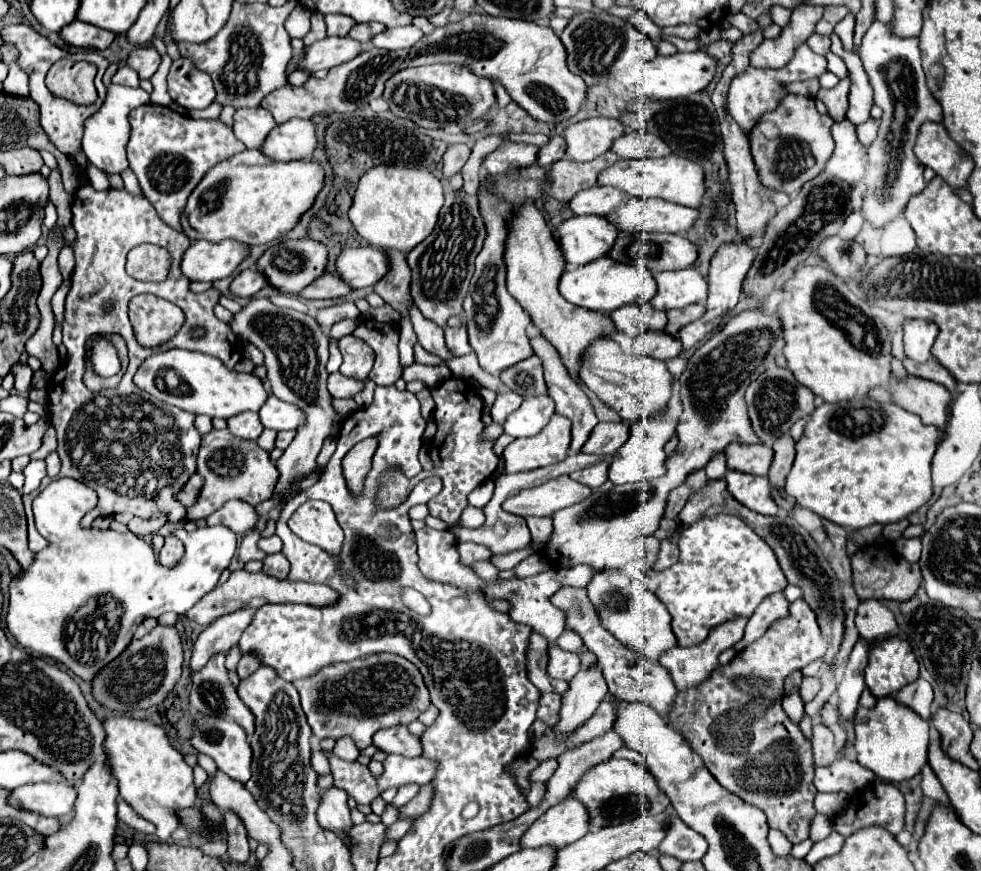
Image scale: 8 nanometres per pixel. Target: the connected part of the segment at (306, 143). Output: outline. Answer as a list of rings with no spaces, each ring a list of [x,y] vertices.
[[[292,118],[284,124],[278,124],[274,132],[266,138],[262,152],[272,160],[290,162],[290,160],[306,160],[312,158],[318,146],[316,124],[312,120]]]

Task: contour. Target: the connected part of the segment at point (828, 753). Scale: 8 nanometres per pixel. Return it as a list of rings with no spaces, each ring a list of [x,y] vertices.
[[[816,722],[812,726],[812,750],[814,750],[814,762],[816,766],[828,766],[836,760],[834,756],[834,734],[828,726]]]

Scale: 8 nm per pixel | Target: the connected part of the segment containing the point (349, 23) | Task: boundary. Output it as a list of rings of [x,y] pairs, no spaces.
[[[326,14],[326,28],[328,28],[328,36],[348,36],[350,28],[356,24],[354,20],[350,20],[350,16],[344,14]]]

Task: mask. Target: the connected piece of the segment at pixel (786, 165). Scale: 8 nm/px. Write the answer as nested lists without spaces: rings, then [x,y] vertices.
[[[788,94],[780,100],[776,110],[760,116],[756,126],[750,130],[750,152],[758,168],[758,176],[766,188],[784,190],[790,196],[800,192],[800,186],[818,176],[834,150],[830,136],[830,116],[818,114],[814,98]]]

